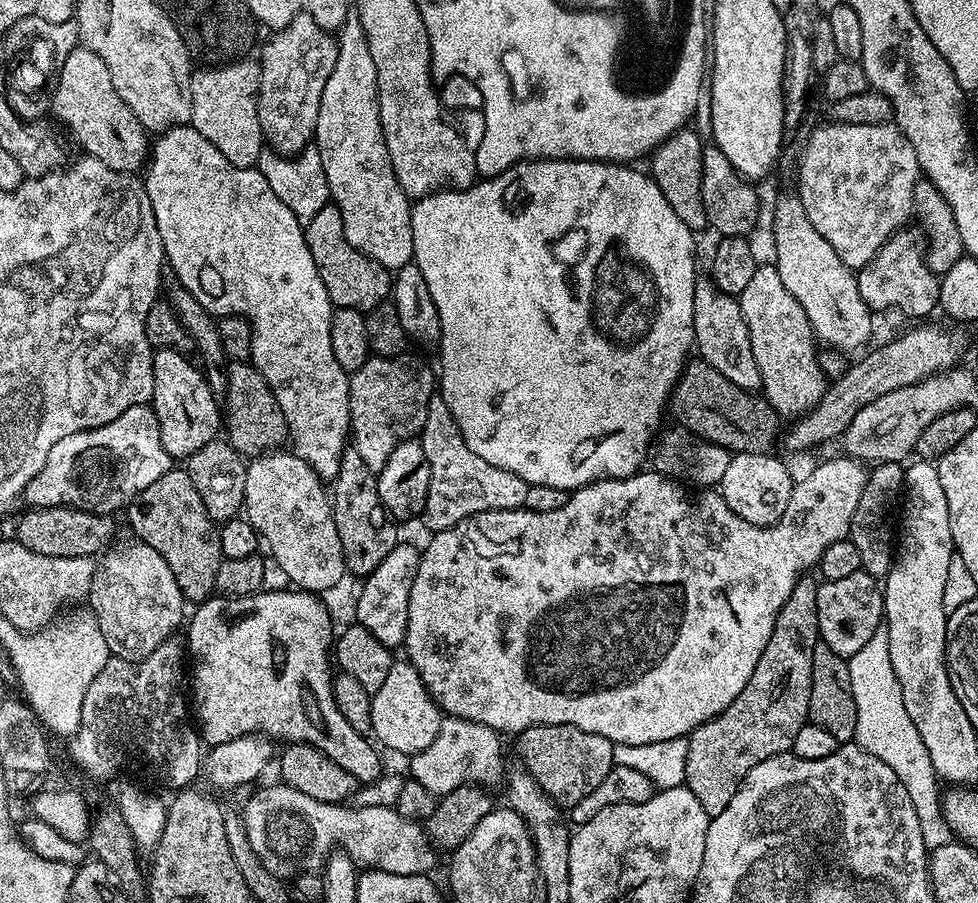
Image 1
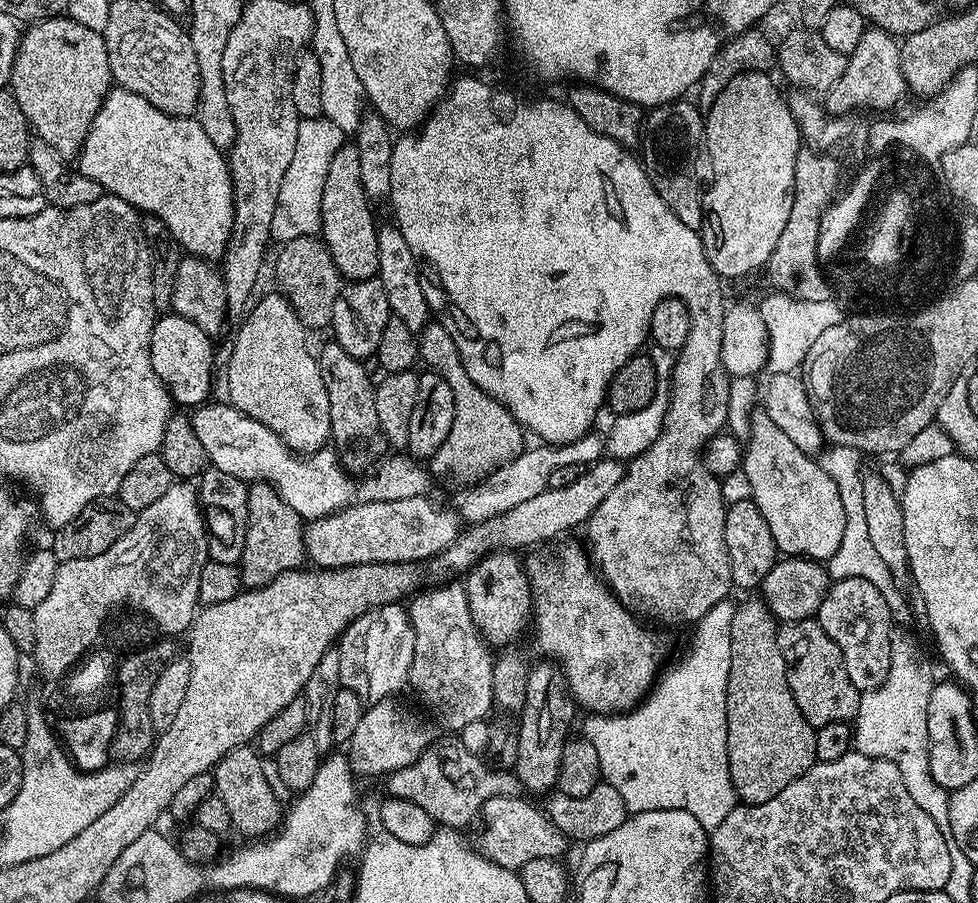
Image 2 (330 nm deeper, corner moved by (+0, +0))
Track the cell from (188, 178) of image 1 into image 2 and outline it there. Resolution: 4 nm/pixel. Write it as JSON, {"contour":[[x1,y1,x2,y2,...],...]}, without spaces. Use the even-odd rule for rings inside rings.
{"contour":[[119,86,113,87,102,102,102,106,98,110,94,122,86,134,84,144,80,147,78,163,80,163,78,164,78,170,81,174,101,184,104,187,105,193,122,198,141,213,162,218,162,222,170,230,170,234,174,234,174,238,187,255,200,256,203,260,216,262,223,257,224,252,228,249,228,239,232,233,232,219,234,218,232,175,228,172,228,161,225,153,218,146,214,146,214,142,210,142,210,138,206,138,206,130,202,130,199,120,186,116,168,116,162,110,150,106,150,102,146,102,146,98,142,98,125,88]]}

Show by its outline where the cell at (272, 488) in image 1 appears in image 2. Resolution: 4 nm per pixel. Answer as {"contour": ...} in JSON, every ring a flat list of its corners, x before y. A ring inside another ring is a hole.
{"contour":[[279,291,258,300,251,305,248,321,237,330,232,344,227,399,233,408,274,430,293,452,317,452,329,443,332,434,330,398,326,398,324,375,318,370,313,349,308,349,309,333]]}

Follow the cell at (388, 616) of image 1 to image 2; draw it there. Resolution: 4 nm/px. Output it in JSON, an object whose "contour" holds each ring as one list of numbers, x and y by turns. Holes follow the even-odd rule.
{"contour":[[403,603,383,604,381,608,371,608,366,614,352,621,338,641,339,669,341,685,358,694,365,702,375,702,395,697,400,687,408,684,410,662,414,658,414,630,408,617,408,609]]}

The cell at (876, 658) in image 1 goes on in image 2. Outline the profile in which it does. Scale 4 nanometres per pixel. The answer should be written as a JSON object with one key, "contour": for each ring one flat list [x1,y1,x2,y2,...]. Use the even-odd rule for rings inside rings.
{"contour":[[904,626,892,629,890,674,886,674,886,682,860,697,860,709,854,721,854,748,867,756,894,762,906,782,906,790,919,797,921,780,932,779,928,765,926,706,934,694,934,683,932,664,923,646,906,629]]}

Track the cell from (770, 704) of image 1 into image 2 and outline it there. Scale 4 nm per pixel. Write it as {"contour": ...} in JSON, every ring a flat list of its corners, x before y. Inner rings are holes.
{"contour":[[759,597,750,598,733,609,730,624,730,674,726,690,726,722,728,723,728,765,737,797,745,805,770,802,790,782,802,778,817,763,814,750,816,729,806,722,788,681,788,660,780,643,778,624]]}

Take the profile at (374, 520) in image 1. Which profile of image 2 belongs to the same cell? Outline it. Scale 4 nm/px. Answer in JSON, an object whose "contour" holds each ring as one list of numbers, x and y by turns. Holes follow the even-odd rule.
{"contour":[[334,342,322,345,320,352,318,348,315,357,318,370,324,375,326,398,330,398,331,443,342,453,349,469,367,469,386,448,385,438,378,426,376,384,368,377,365,365,346,354,346,350]]}

